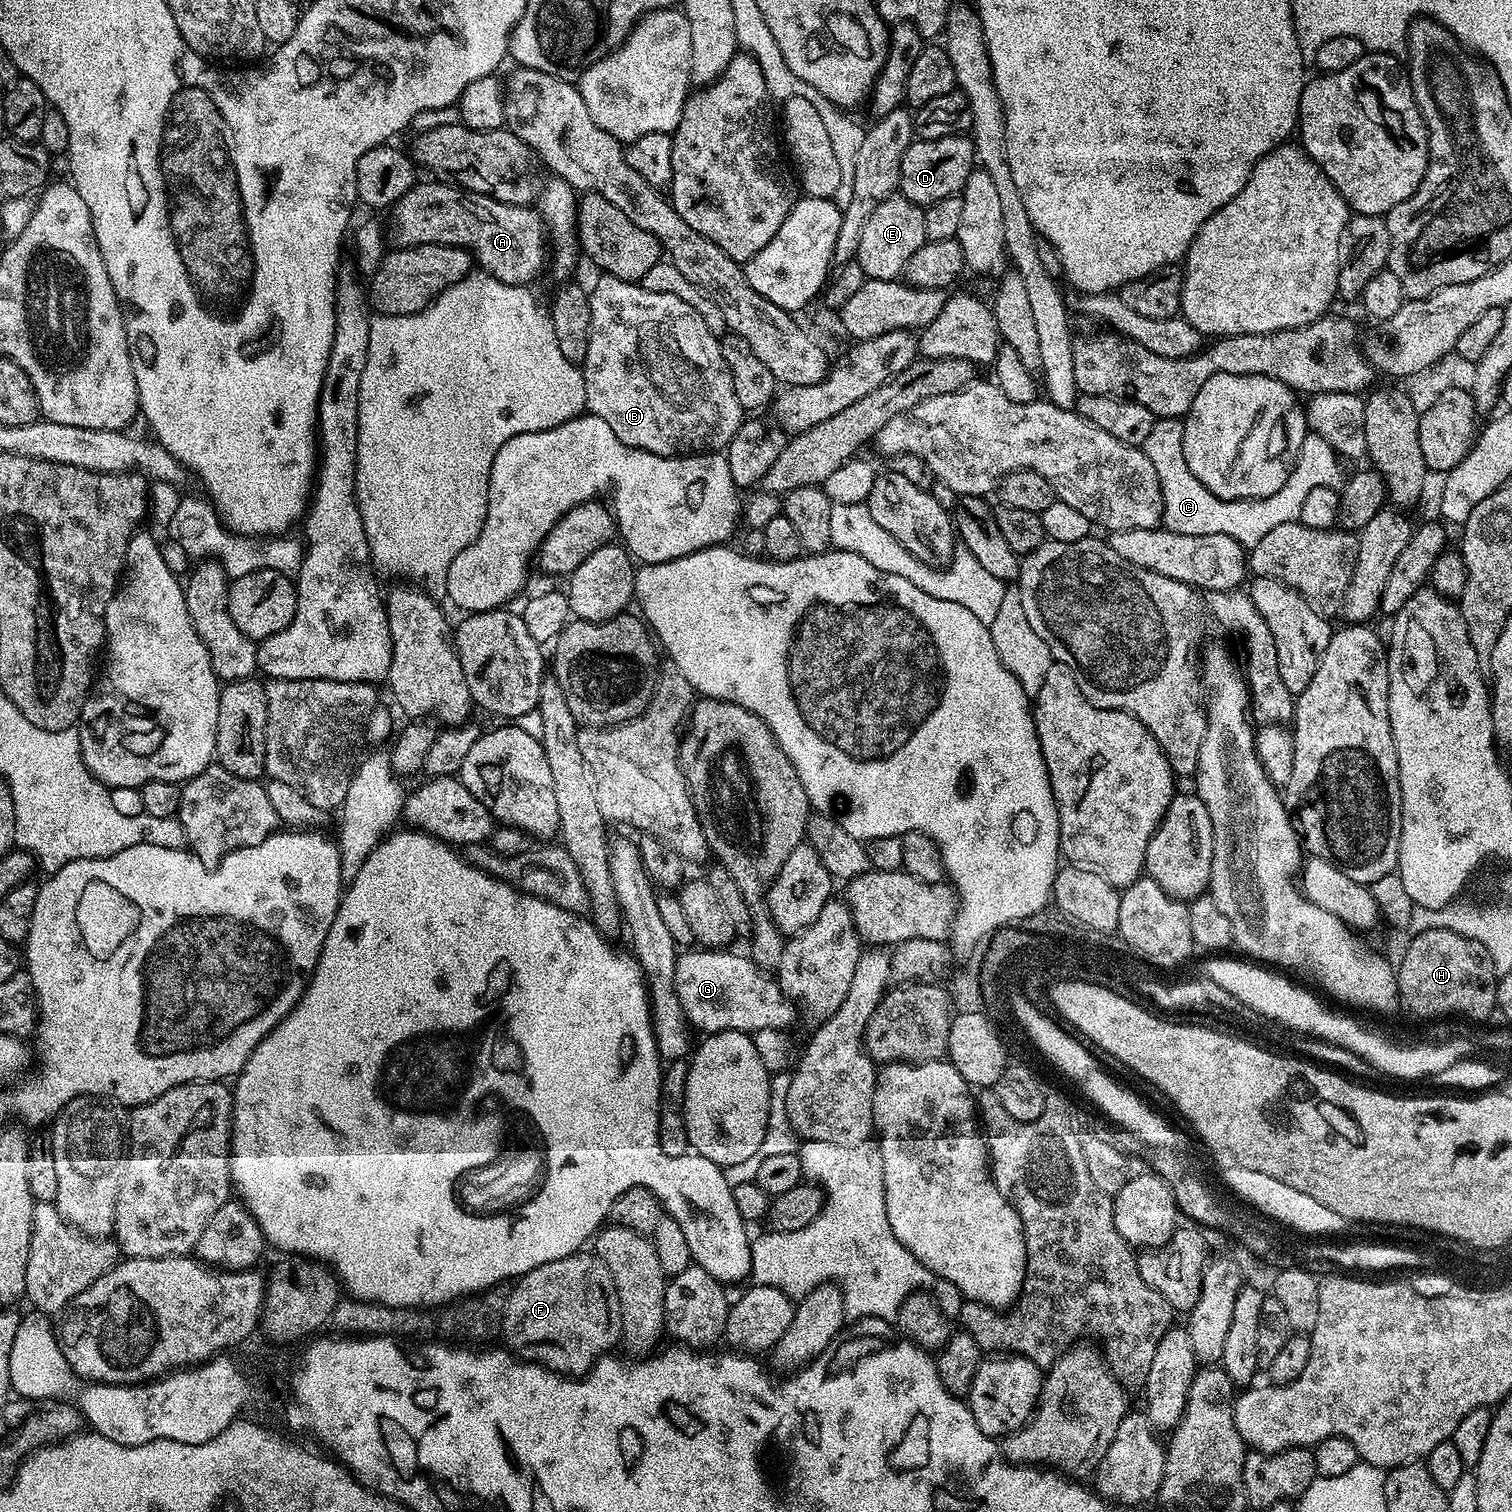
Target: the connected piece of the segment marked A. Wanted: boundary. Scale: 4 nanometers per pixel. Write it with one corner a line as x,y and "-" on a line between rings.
417,183
391,209
390,232
396,235
397,245
445,244
466,248
483,271
507,284
531,285
543,268
545,271
550,240
535,207
519,208
477,192
466,192
454,184
431,183

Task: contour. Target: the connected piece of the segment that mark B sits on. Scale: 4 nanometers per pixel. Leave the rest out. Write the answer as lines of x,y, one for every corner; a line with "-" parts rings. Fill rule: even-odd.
607,274
597,275
596,285
591,285
590,298
590,346
586,346
586,358
582,365
586,382
586,408
589,413
602,422
610,425
610,430
626,446
641,448
650,454
659,456
691,456
702,452
718,452
727,449
730,438
738,430
740,423
746,419
744,409
738,406
738,398
734,394
734,382
730,382
730,370
726,362
722,362
720,341
706,326
702,314
690,306
690,302
682,302
682,298
674,298
674,294
654,294
654,290
646,290
639,282
614,278

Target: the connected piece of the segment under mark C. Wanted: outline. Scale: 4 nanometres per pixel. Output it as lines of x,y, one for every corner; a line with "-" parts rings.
1160,418
1153,423
1150,435
1142,446
1146,458
1150,458
1150,462
1154,465
1158,482
1162,486
1163,527
1174,534
1194,536
1226,534
1238,541
1244,549
1250,550
1269,530
1275,530
1286,522
1299,521
1302,502
1309,496
1310,490
1314,490
1314,486
1339,489
1346,476
1346,472
1340,469
1341,457
1330,443
1319,434
1308,431
1300,447
1296,466
1288,481
1282,486
1282,490
1270,494
1265,500
1223,500
1210,494
1210,490
1206,490
1206,486
1202,486
1202,482
1198,482
1194,474
1190,474
1190,466
1186,466
1186,458
1182,454
1183,433
1183,419

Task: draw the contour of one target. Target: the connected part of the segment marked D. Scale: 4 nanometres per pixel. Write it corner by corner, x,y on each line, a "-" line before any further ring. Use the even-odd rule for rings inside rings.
961,134
933,140
913,139
906,154
902,154
899,195
921,206
942,202
942,198
961,195
977,164
976,147
972,144
971,135

